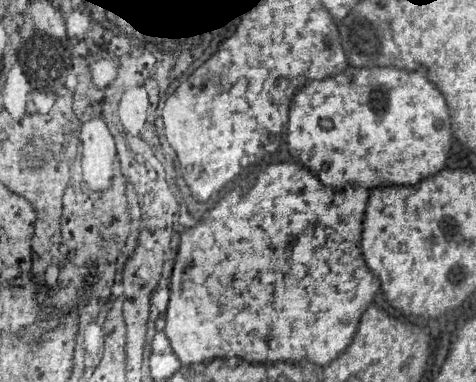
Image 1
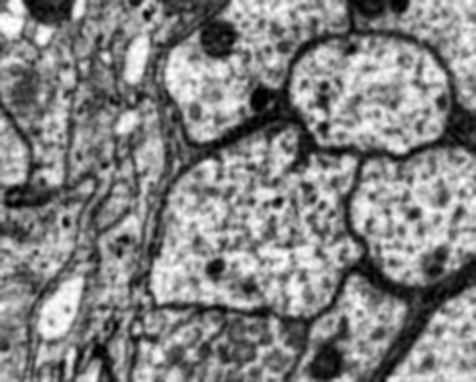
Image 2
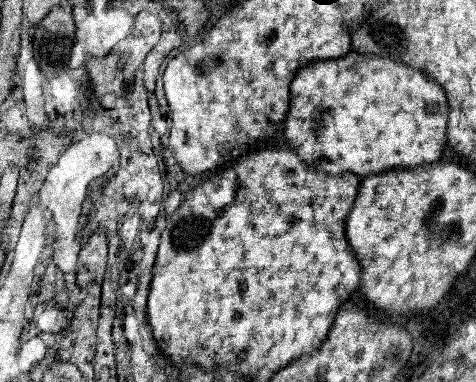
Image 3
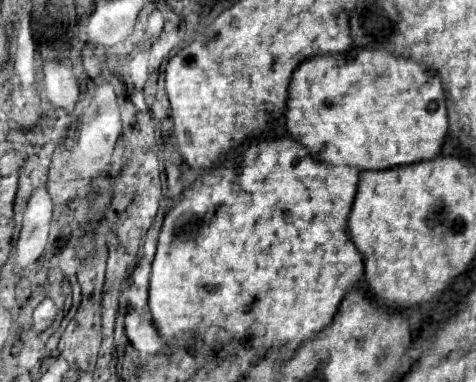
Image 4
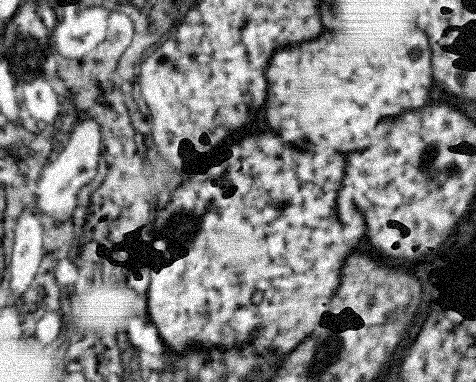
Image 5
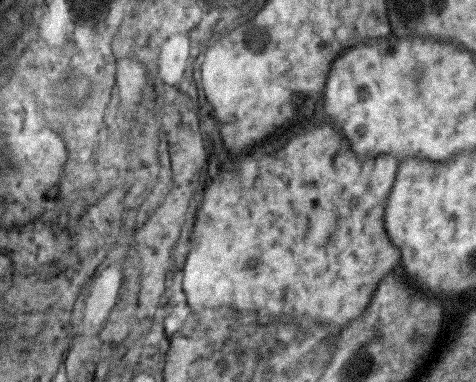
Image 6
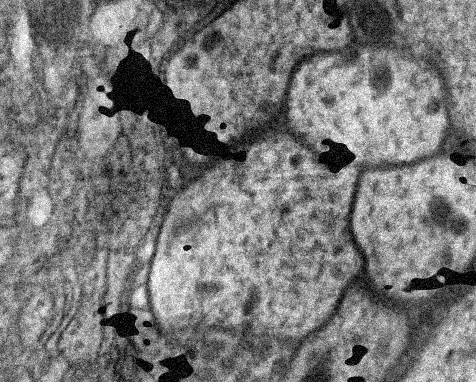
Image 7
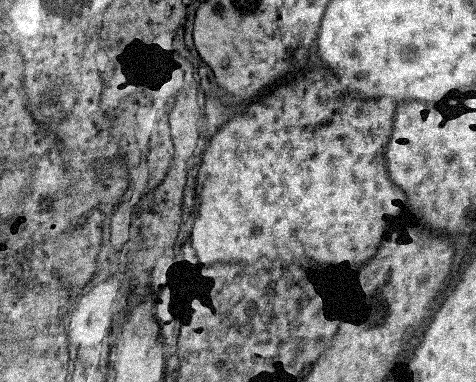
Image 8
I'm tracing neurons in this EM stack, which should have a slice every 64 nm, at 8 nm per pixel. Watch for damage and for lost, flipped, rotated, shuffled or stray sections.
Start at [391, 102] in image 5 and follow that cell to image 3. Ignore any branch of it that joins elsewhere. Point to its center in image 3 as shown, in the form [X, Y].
[363, 114]

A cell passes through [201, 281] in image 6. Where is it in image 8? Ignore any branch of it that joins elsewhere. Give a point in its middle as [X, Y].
[300, 173]

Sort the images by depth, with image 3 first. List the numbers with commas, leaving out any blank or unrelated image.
3, 5, 4, 7, 1, 6, 2, 8

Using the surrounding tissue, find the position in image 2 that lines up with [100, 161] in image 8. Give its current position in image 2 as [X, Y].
[72, 157]

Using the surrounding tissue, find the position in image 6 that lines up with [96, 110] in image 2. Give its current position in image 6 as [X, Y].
[134, 106]

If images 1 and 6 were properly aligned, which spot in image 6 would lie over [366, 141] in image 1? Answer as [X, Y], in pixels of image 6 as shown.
[402, 115]

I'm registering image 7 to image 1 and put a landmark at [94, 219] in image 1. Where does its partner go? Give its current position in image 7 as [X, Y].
[86, 168]

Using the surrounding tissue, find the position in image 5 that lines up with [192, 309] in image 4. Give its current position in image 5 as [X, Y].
[193, 307]

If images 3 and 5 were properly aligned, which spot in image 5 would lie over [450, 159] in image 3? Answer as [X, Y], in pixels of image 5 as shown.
[439, 103]

